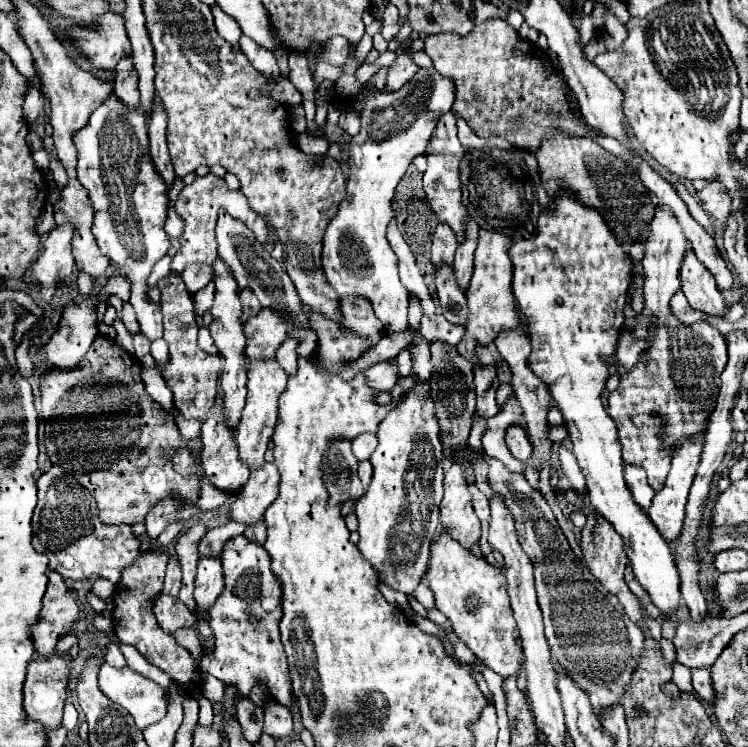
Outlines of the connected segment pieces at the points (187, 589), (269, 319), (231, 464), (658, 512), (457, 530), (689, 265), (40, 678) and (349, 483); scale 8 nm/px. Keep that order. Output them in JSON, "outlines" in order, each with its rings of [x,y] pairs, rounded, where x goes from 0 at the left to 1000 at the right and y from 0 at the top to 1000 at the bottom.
{"outlines":[[[[261,700],[258,705],[253,705],[234,727],[234,738],[239,743],[242,759],[245,759],[245,786],[239,794],[239,802],[258,818],[261,813],[261,802],[258,802],[258,778],[263,770],[263,754],[266,754],[266,727],[269,719],[274,716],[274,705]]],[[[349,414],[341,424],[336,424],[328,432],[328,494],[333,494],[336,486],[341,486],[346,481],[365,481],[368,470],[381,456],[381,446],[384,446],[386,435],[397,435],[397,432],[389,432],[386,427],[376,424],[373,419],[362,416],[362,414]]],[[[287,550],[269,569],[269,622],[285,652],[317,660],[333,641],[333,628],[320,617],[314,582],[301,569],[301,553]]],[[[934,580],[934,582],[918,585],[918,588],[902,601],[902,612],[900,612],[900,622],[897,622],[894,639],[892,639],[886,655],[876,660],[873,676],[868,679],[868,692],[870,692],[870,697],[876,700],[876,705],[881,708],[881,714],[884,714],[892,724],[900,724],[900,722],[910,714],[913,692],[916,692],[916,673],[918,673],[918,663],[921,663],[921,652],[924,652],[924,647],[926,647],[929,631],[932,631],[932,625],[934,625],[934,612],[937,612],[940,596],[943,596],[943,580]]],[[[611,620],[598,628],[592,647],[595,663],[587,689],[590,705],[592,711],[600,711],[600,716],[606,716],[606,722],[611,722],[624,738],[632,738],[632,730],[638,730],[643,719],[643,700],[632,684],[627,649],[622,647],[616,628],[611,628]]],[[[918,339],[913,347],[910,379],[924,411],[956,424],[967,424],[972,419],[969,400],[959,387],[953,368],[932,349],[926,339]]],[[[68,877],[63,882],[44,882],[39,888],[39,898],[36,898],[36,909],[33,909],[33,954],[39,957],[39,963],[52,965],[63,979],[79,973],[82,968],[82,957],[84,957],[84,944],[90,936],[90,914],[92,914],[92,901],[95,893],[90,888],[90,882],[84,882],[82,877]]],[[[445,588],[440,604],[434,604],[429,631],[440,657],[440,676],[461,676],[488,660],[477,639],[477,614],[469,606],[467,588]]]]}

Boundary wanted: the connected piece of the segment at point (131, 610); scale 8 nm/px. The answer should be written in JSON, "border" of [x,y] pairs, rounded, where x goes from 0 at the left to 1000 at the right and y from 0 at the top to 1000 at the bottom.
{"border":[[[199,735],[199,738],[191,738],[180,748],[178,756],[167,759],[164,772],[159,775],[154,794],[151,794],[154,850],[170,863],[178,863],[202,890],[223,901],[247,928],[255,928],[255,925],[263,925],[269,917],[269,901],[261,890],[261,882],[255,882],[255,874],[213,839],[205,823],[205,805],[207,799],[213,799],[218,788],[223,751],[226,751],[226,743],[221,738]]]}

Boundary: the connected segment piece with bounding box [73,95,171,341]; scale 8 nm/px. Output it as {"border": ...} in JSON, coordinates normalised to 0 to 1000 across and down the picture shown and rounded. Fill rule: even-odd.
{"border":[[[148,127],[148,130],[122,154],[119,167],[100,178],[100,186],[98,186],[98,189],[100,189],[100,197],[103,197],[103,202],[106,202],[103,237],[106,237],[108,248],[119,256],[119,266],[122,266],[124,280],[127,280],[127,290],[124,290],[124,304],[122,304],[122,309],[124,309],[124,315],[127,315],[127,320],[130,320],[130,328],[132,328],[132,333],[135,333],[138,341],[143,341],[159,360],[164,360],[164,363],[170,365],[170,371],[172,371],[172,376],[175,376],[175,384],[178,384],[178,387],[175,387],[175,400],[172,400],[172,406],[175,406],[175,408],[180,411],[180,416],[183,416],[183,430],[186,430],[186,435],[189,435],[189,446],[191,446],[199,456],[215,454],[215,451],[218,451],[215,414],[213,414],[213,408],[202,406],[202,403],[194,398],[194,392],[197,392],[197,371],[199,371],[205,355],[223,339],[223,333],[226,333],[226,328],[229,328],[229,325],[226,325],[226,315],[223,315],[221,307],[218,307],[218,301],[221,301],[221,296],[223,296],[223,269],[226,269],[226,266],[223,266],[223,250],[221,250],[218,240],[207,232],[207,224],[205,224],[202,210],[199,210],[199,183],[197,183],[197,162],[194,162],[194,154],[191,154],[191,149],[186,149],[186,146],[170,146],[159,133],[154,133],[154,127]]]}

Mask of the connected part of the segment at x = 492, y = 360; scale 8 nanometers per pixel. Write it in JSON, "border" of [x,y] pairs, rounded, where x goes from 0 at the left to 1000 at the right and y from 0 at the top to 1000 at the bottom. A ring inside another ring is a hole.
{"border":[[[658,458],[658,463],[642,463],[636,466],[636,475],[644,487],[650,489],[663,489],[666,491],[674,481],[666,471],[662,461]]]}

